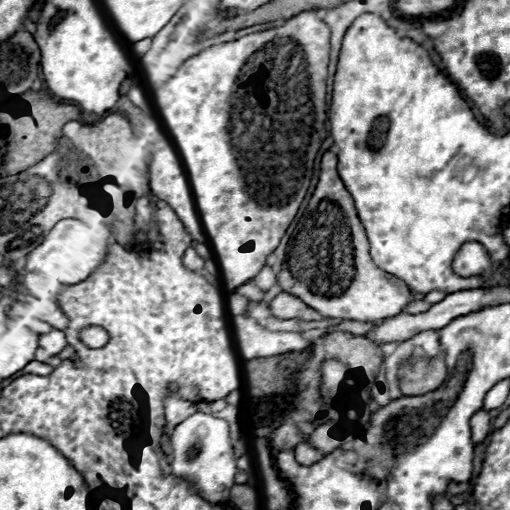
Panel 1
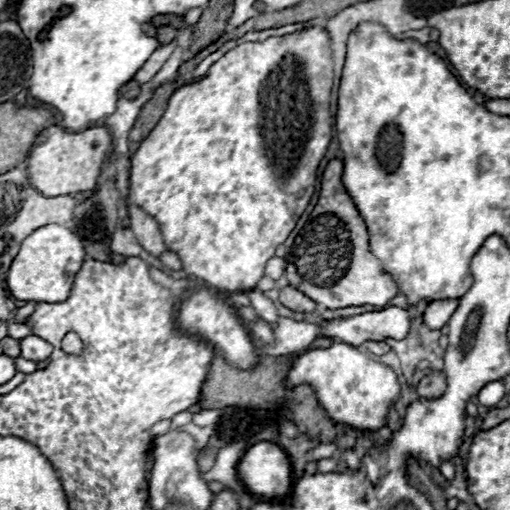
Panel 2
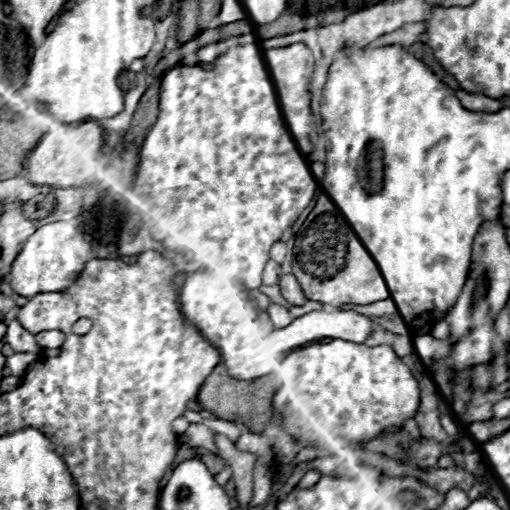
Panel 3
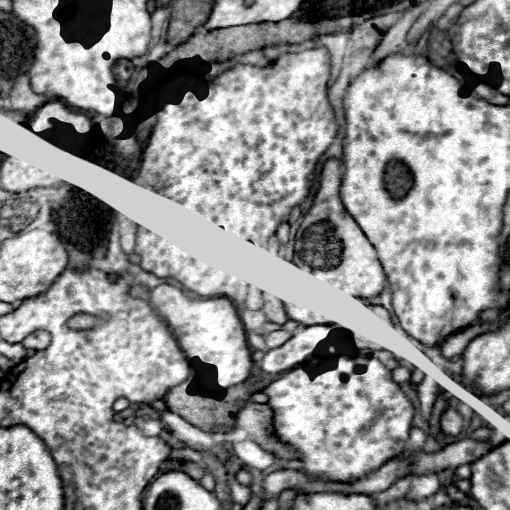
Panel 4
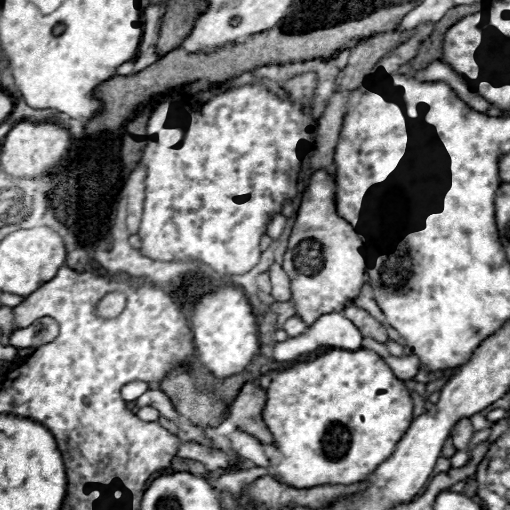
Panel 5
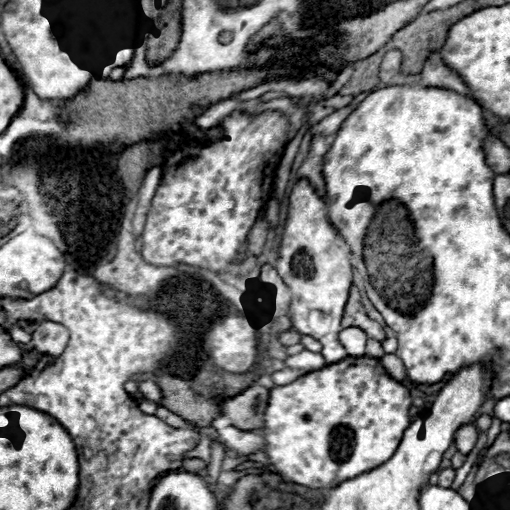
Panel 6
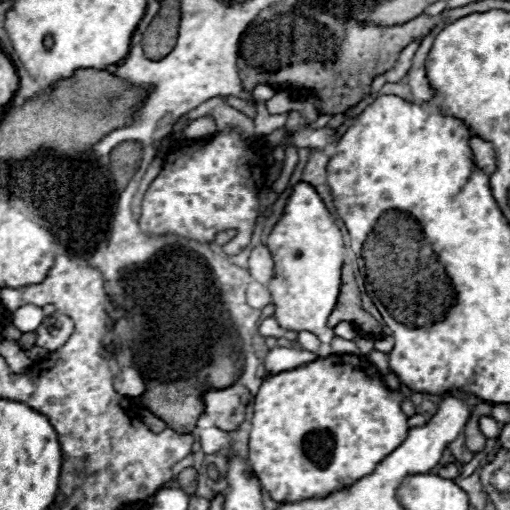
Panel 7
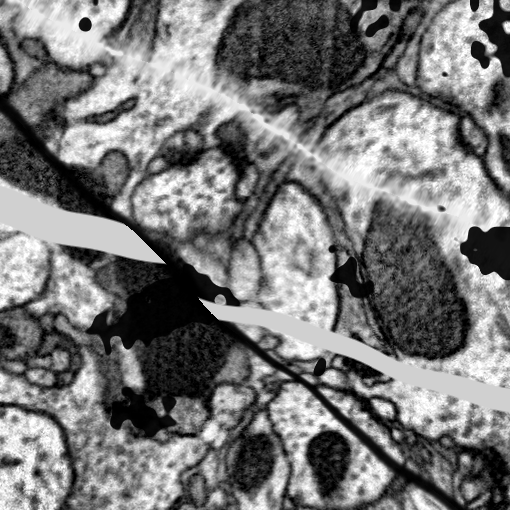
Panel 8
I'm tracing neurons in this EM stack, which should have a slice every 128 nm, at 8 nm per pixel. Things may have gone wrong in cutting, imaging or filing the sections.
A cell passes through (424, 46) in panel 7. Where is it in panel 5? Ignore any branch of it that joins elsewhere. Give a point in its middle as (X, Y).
(437, 72)

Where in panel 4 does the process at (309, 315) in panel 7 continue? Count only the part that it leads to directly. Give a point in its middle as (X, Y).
(337, 262)

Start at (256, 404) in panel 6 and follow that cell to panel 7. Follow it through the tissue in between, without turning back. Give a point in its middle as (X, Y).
(226, 408)

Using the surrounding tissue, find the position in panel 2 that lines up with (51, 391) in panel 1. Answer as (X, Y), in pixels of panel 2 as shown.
(34, 404)

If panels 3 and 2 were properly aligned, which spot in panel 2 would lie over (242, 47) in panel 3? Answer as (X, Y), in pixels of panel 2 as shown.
(242, 56)

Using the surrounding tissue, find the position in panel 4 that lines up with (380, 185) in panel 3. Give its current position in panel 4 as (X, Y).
(404, 174)

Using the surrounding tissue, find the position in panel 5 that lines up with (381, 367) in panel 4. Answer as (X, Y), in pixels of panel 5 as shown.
(386, 360)

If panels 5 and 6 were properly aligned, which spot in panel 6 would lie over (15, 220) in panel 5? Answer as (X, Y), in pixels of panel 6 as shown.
(20, 230)

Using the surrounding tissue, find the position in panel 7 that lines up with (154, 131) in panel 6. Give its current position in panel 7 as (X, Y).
(153, 117)

